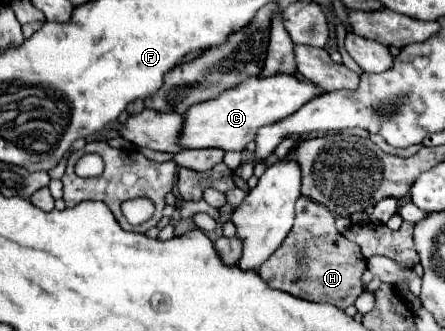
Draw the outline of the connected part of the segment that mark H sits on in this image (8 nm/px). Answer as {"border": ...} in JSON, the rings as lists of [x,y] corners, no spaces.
{"border":[[[299,197],[295,205],[295,225],[289,233],[289,237],[283,241],[283,245],[259,267],[261,279],[271,287],[279,289],[291,295],[297,295],[299,299],[315,301],[315,303],[333,303],[337,309],[347,309],[349,305],[355,303],[355,299],[363,293],[363,281],[361,275],[367,269],[367,261],[361,255],[361,249],[357,243],[345,239],[337,229],[335,229],[335,217],[325,205],[319,205],[307,197]]]}

